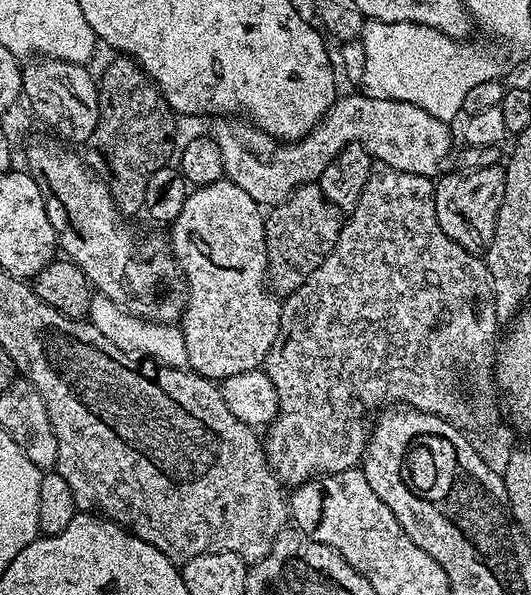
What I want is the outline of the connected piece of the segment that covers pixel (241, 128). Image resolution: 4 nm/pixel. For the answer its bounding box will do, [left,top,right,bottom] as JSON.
[213,95,452,206]

